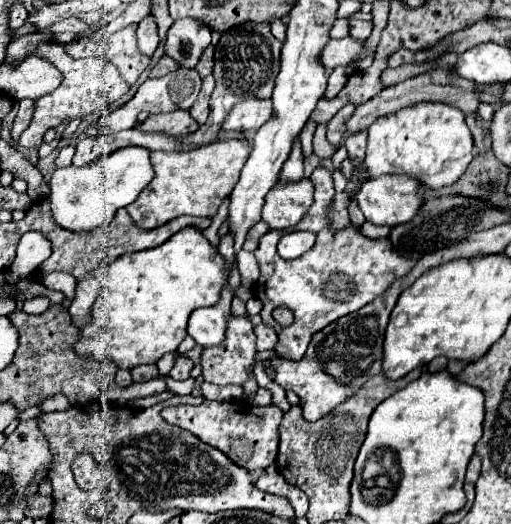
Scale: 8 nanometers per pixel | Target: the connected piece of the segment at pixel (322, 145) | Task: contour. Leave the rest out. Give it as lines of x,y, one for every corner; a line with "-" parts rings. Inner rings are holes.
318,124
316,132
314,132
314,154
318,154
322,160
330,158
334,154
334,146
330,146
330,142
326,140
326,124

